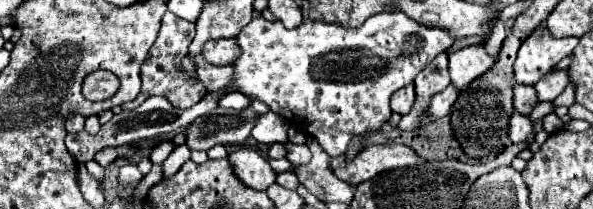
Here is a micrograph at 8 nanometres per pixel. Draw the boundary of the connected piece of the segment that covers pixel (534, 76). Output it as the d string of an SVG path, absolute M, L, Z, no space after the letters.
M540 25L518 49L518 59L514 63L516 83L536 85L548 71L552 71L552 67L572 55L576 41L576 37L556 39L544 25Z

